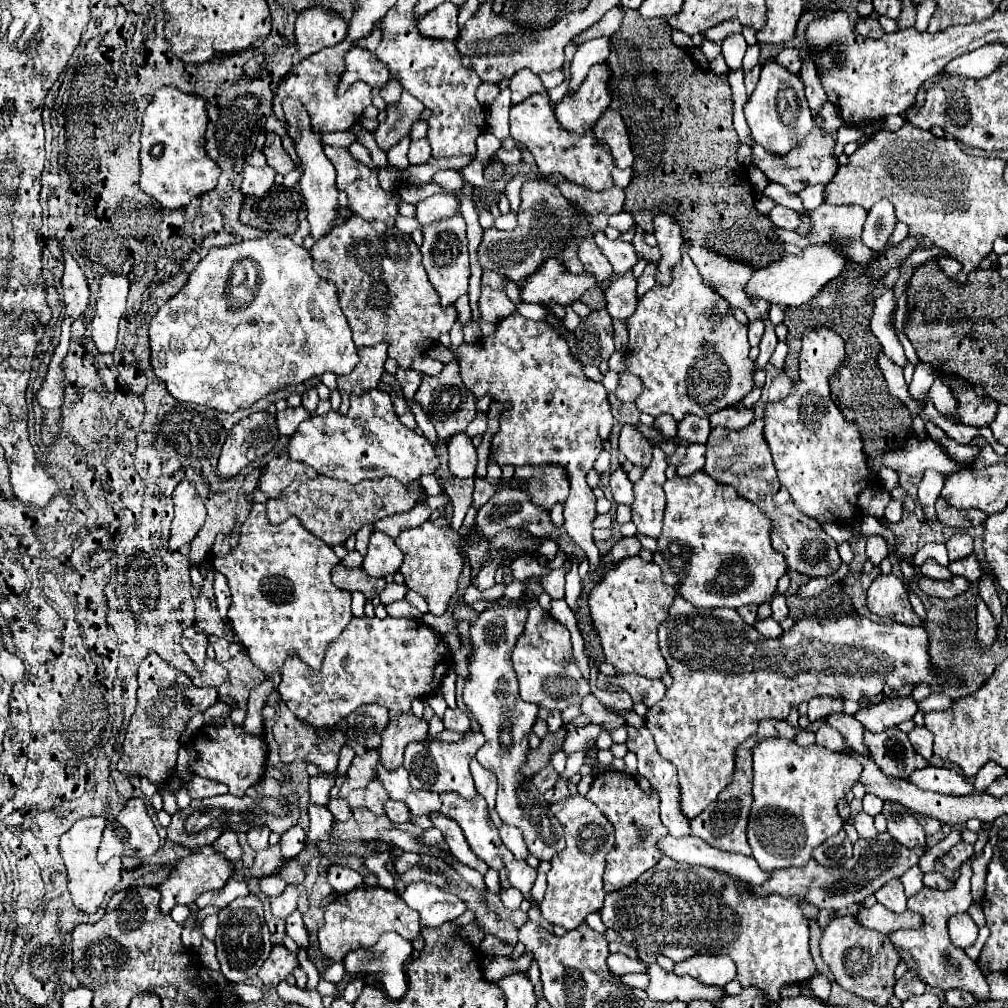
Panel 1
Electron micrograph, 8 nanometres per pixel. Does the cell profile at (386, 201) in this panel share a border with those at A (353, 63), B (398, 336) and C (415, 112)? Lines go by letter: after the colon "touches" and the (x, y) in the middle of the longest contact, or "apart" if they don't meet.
A: apart
B: touches (373, 221)
C: apart

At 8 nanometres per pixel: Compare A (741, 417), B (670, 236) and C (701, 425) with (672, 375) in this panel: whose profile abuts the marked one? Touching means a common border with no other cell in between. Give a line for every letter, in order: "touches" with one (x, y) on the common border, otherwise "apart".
A: touches (720, 410)
B: touches (674, 266)
C: touches (694, 414)

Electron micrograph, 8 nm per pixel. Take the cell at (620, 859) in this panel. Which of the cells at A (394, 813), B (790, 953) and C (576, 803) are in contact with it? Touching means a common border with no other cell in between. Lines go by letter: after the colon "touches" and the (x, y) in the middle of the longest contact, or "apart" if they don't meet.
A: apart
B: touches (635, 880)
C: touches (614, 837)

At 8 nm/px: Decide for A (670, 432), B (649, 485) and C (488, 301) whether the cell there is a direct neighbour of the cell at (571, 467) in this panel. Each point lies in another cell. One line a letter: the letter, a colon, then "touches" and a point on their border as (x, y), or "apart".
A: apart
B: apart
C: touches (505, 317)

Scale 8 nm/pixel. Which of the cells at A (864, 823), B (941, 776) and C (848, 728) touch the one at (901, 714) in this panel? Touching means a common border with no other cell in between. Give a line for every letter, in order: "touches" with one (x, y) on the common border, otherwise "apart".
A: apart
B: apart
C: touches (859, 721)

